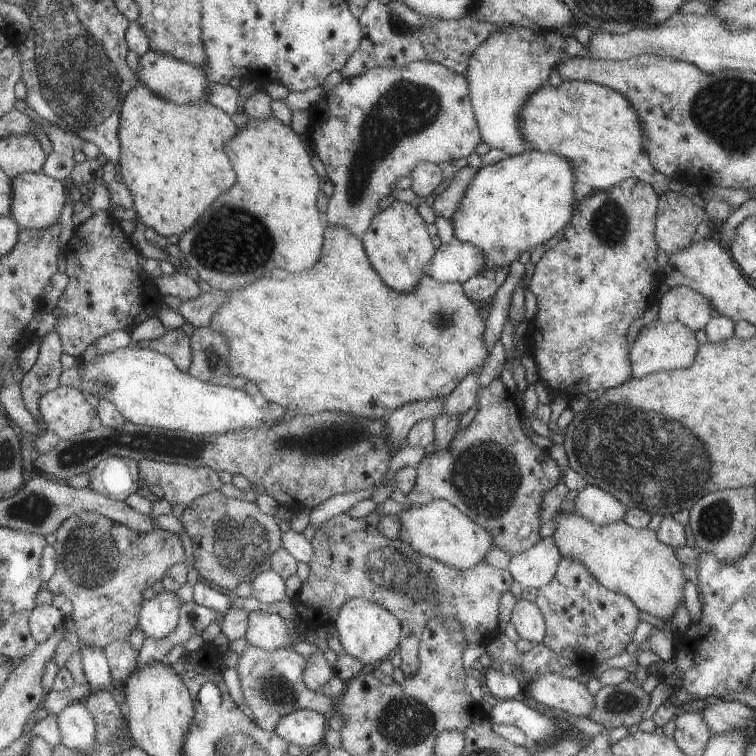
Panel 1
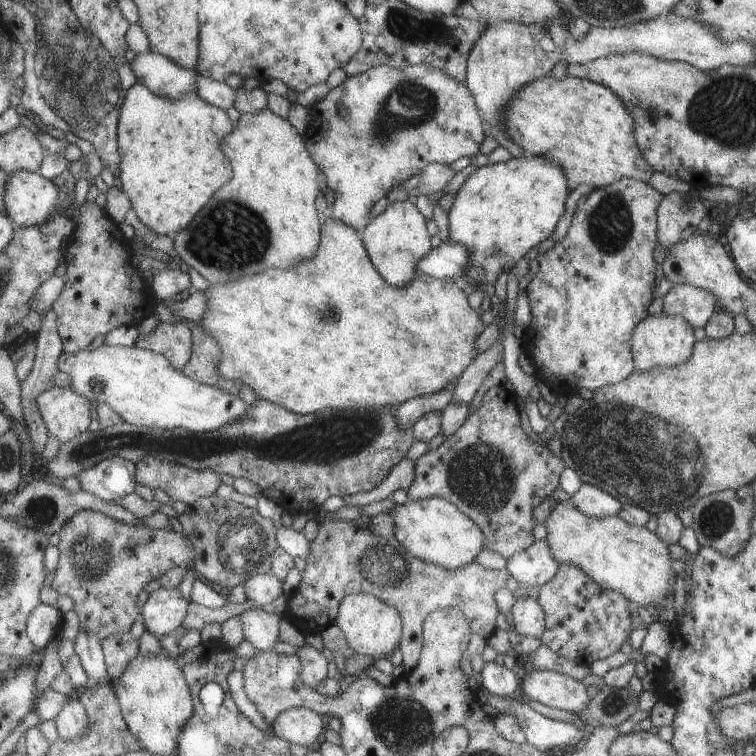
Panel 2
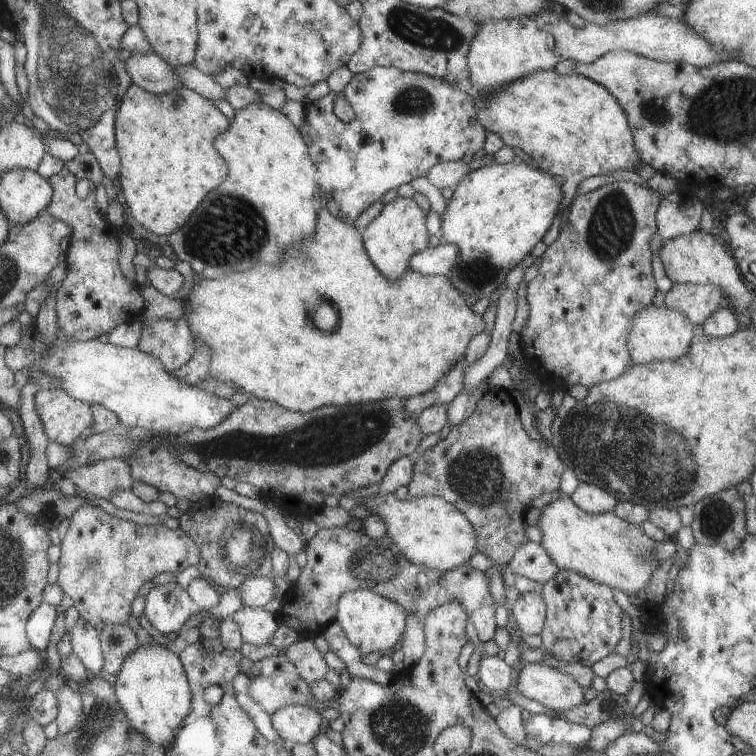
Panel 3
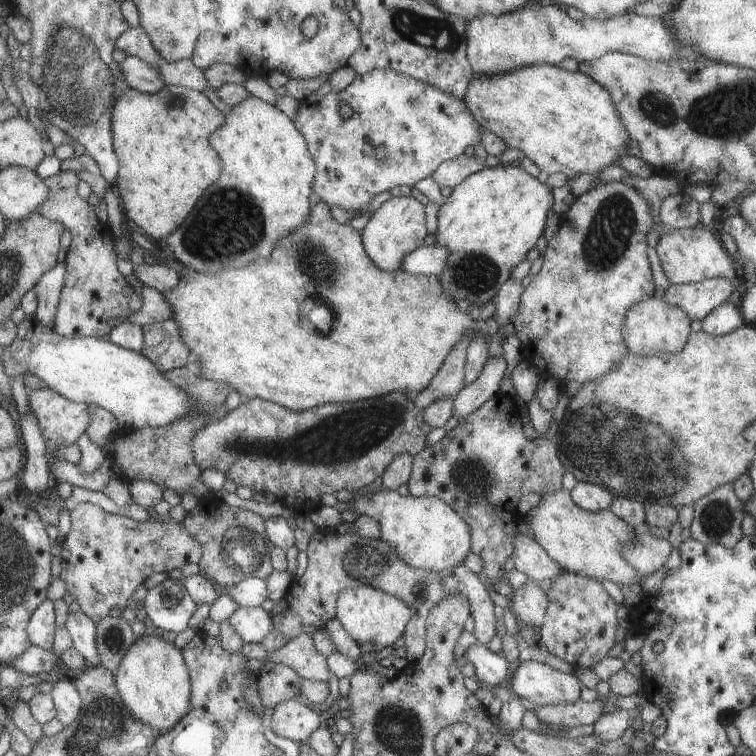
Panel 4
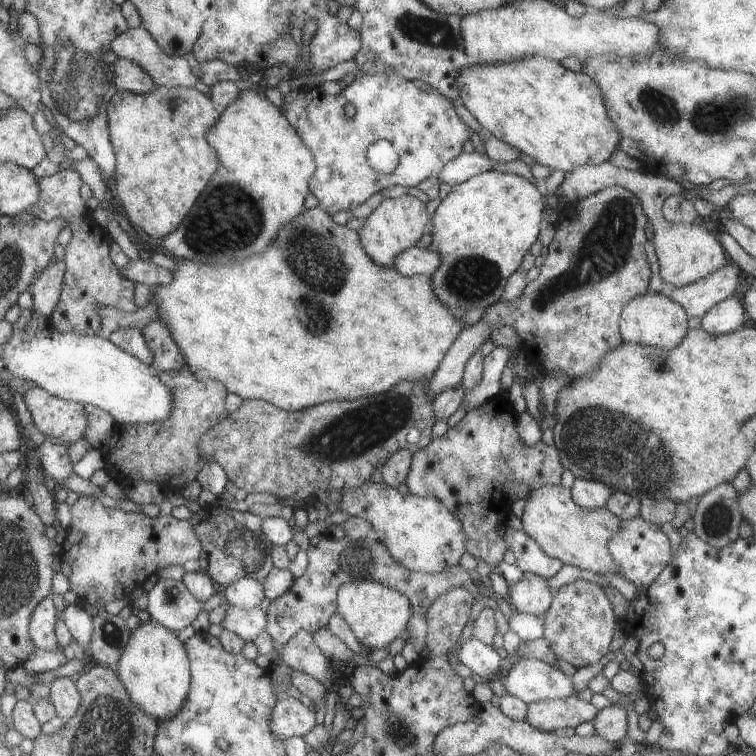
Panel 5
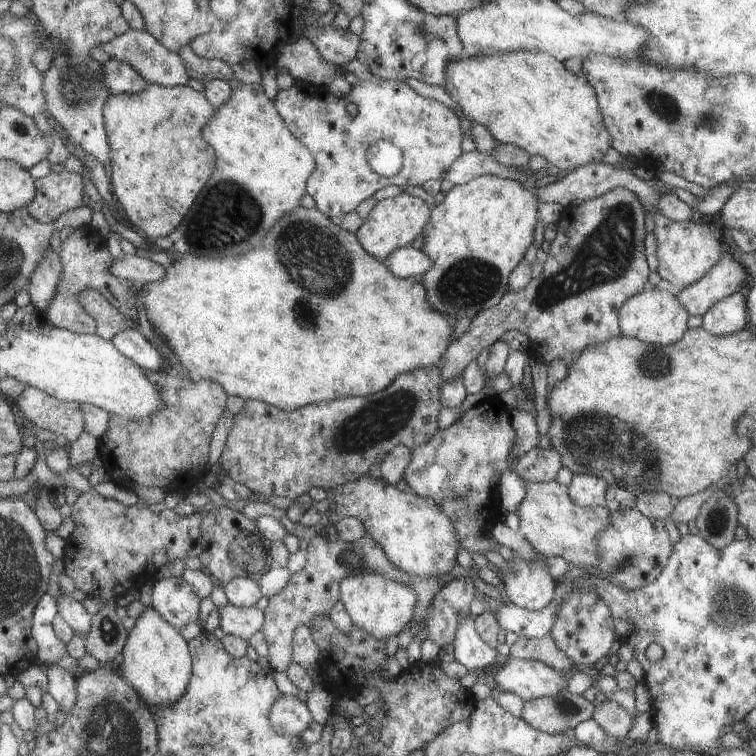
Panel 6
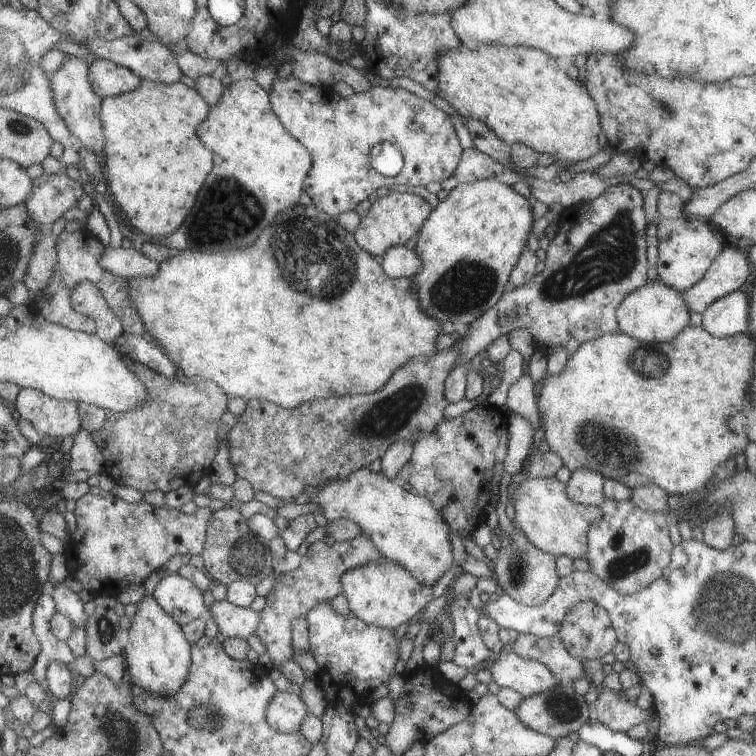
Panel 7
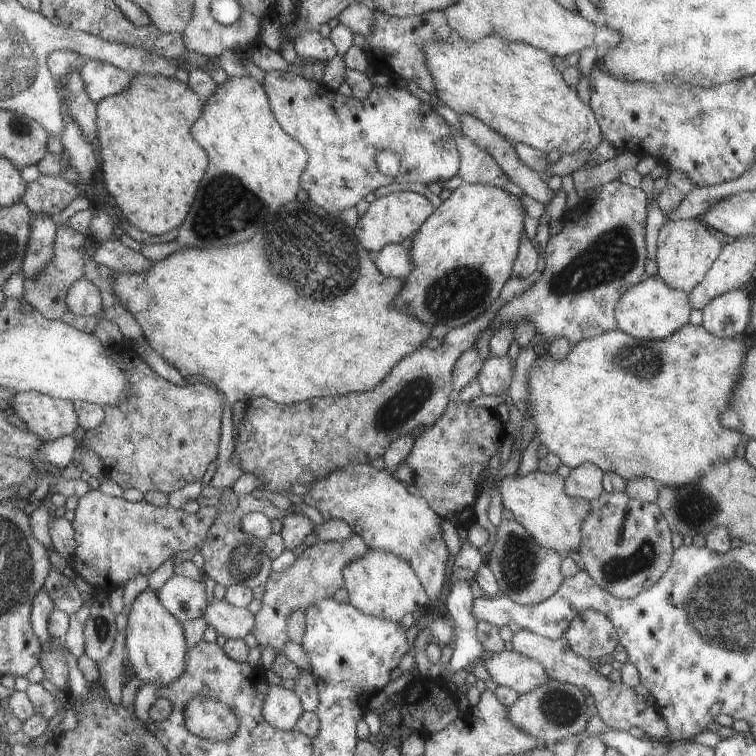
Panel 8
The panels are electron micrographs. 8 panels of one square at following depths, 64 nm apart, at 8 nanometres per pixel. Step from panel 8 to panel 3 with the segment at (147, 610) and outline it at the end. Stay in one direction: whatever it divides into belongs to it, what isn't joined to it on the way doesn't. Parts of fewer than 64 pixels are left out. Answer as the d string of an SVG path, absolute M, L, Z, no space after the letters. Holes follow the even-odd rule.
M152 641L147 646L137 646L127 654L122 668L111 681L130 726L145 734L147 742L157 748L170 744L191 708L189 680L177 651Z

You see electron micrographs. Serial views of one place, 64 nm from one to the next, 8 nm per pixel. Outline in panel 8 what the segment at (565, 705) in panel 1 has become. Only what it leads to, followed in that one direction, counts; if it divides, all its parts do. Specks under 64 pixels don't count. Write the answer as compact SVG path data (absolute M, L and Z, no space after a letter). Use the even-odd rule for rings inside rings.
M514 651L485 655L481 662L496 685L515 690L519 695L533 691L549 680L539 662Z

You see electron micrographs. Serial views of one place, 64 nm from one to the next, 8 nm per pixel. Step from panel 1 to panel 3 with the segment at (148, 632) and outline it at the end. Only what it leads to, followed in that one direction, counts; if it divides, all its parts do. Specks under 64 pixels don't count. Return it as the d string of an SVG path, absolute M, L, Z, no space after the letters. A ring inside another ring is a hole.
M177 582L154 585L144 596L142 613L149 624L164 635L180 630L193 611L189 592Z

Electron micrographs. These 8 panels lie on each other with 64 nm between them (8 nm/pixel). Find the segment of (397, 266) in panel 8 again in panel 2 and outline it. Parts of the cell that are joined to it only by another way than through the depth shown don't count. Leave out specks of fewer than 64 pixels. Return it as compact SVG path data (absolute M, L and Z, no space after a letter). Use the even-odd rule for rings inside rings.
M443 241L437 247L431 248L417 265L420 273L433 278L452 278L458 281L465 272L465 264L469 260L469 252L462 244Z

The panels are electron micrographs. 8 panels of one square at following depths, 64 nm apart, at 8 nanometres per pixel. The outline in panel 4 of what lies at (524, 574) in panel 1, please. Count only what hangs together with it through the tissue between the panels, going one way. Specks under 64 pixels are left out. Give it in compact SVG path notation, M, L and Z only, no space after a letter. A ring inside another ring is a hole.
M521 532L515 534L514 553L511 557L512 568L525 574L528 580L535 580L535 582L545 578L553 579L561 571L559 564L547 556L538 542Z

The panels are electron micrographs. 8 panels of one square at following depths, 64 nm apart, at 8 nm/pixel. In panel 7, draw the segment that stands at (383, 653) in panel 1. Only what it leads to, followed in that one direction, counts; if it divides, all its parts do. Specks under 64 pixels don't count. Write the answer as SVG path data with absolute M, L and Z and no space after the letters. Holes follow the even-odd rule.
M381 560L379 563L367 563L364 566L345 572L341 579L342 596L348 603L348 610L361 619L366 626L395 630L403 623L413 622L423 604L432 600L429 591L413 578L411 572L397 563Z

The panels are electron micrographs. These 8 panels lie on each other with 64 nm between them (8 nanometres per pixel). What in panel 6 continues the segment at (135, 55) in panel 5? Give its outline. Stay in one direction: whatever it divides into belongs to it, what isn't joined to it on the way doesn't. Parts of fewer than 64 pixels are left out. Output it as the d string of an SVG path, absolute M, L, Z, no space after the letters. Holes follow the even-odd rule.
M145 29L143 30L127 30L125 34L112 38L98 47L105 52L110 59L117 62L125 62L127 66L135 67L139 71L143 80L148 83L155 83L161 86L185 85L188 76L183 68L183 61L180 54L169 52L167 48L161 46L155 38L153 38Z

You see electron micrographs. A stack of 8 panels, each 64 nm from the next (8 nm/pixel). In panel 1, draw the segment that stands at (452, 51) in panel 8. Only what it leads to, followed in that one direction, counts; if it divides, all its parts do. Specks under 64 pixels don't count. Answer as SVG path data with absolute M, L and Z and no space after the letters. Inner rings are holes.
M563 81L557 88L545 84L527 100L520 114L520 126L527 147L543 153L556 153L567 158L574 166L574 180L585 184L592 192L611 189L627 178L638 179L654 188L658 195L667 191L672 181L666 175L654 170L649 155L646 154L642 141L644 138L641 119L633 104L618 91L596 83L584 81Z

